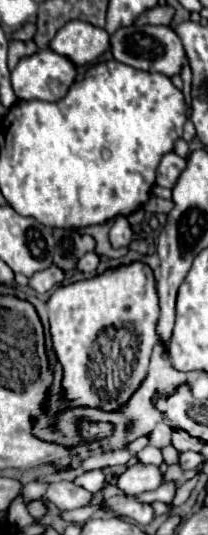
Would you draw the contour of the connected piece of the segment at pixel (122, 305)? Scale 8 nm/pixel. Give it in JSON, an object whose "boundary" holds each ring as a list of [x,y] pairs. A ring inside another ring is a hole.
{"boundary":[[[136,260],[118,268],[110,268],[94,278],[60,286],[48,300],[48,316],[54,350],[64,368],[64,396],[74,406],[96,406],[104,410],[120,408],[146,378],[152,348],[160,340],[156,332],[156,324],[160,320],[160,304],[152,268]]]}

